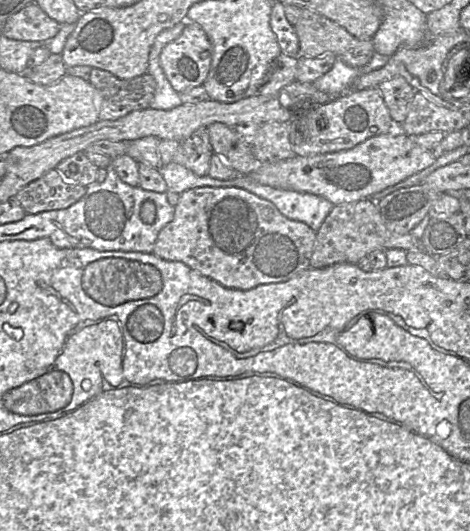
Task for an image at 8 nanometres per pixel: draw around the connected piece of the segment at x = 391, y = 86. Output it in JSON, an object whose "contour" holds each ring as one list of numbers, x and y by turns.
{"contour":[[402,77,384,81,378,85,383,100,389,110,391,119,402,124,410,109,415,90]]}

